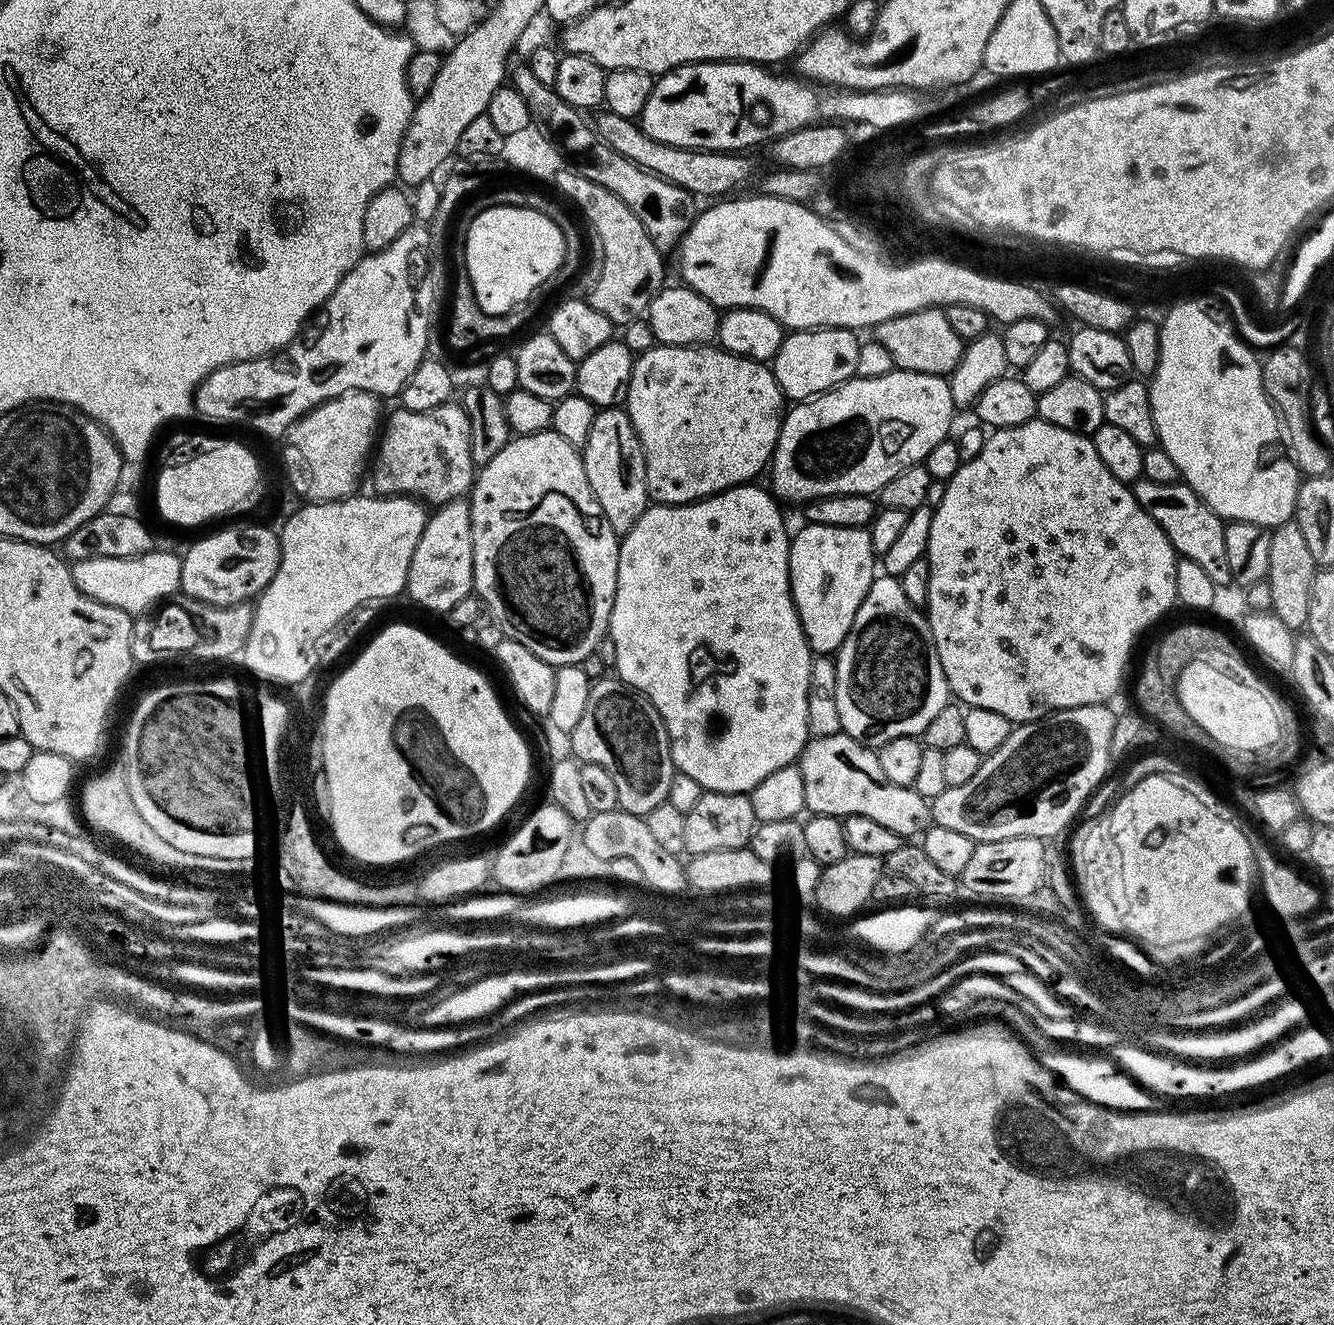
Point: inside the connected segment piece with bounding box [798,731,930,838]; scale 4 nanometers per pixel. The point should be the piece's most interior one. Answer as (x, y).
(840, 777)

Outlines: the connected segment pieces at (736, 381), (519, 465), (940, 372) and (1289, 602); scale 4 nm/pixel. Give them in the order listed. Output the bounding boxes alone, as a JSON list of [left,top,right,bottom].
[[626,346,786,504],[470,430,620,666],[874,308,965,377],[1268,522,1318,630]]

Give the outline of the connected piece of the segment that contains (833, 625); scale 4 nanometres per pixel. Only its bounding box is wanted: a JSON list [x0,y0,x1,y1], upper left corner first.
[788,523,878,654]

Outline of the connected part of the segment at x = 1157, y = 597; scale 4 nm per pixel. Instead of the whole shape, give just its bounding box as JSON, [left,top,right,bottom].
[926,418,1178,722]

